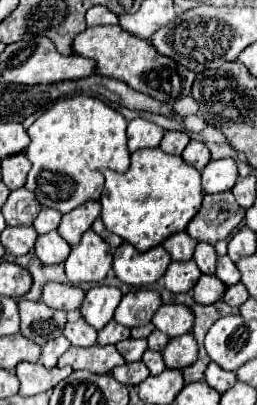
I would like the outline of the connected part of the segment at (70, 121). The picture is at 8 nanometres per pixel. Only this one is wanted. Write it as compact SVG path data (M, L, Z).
M74 95L66 99L58 99L48 111L44 111L28 129L30 145L26 149L28 159L32 161L32 169L28 173L26 189L32 191L42 207L58 209L60 213L70 213L78 205L94 199L98 201L104 187L104 169L112 171L128 171L130 153L126 147L126 119L106 103L96 97Z

